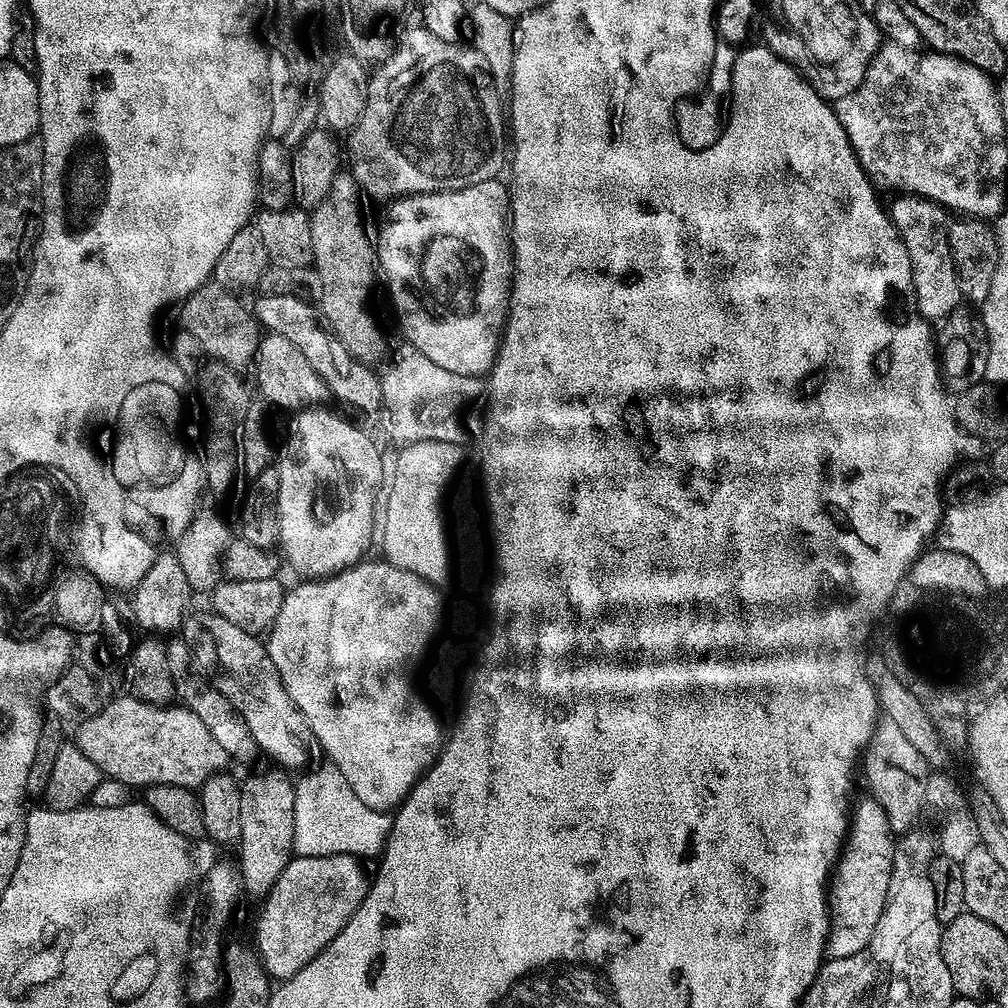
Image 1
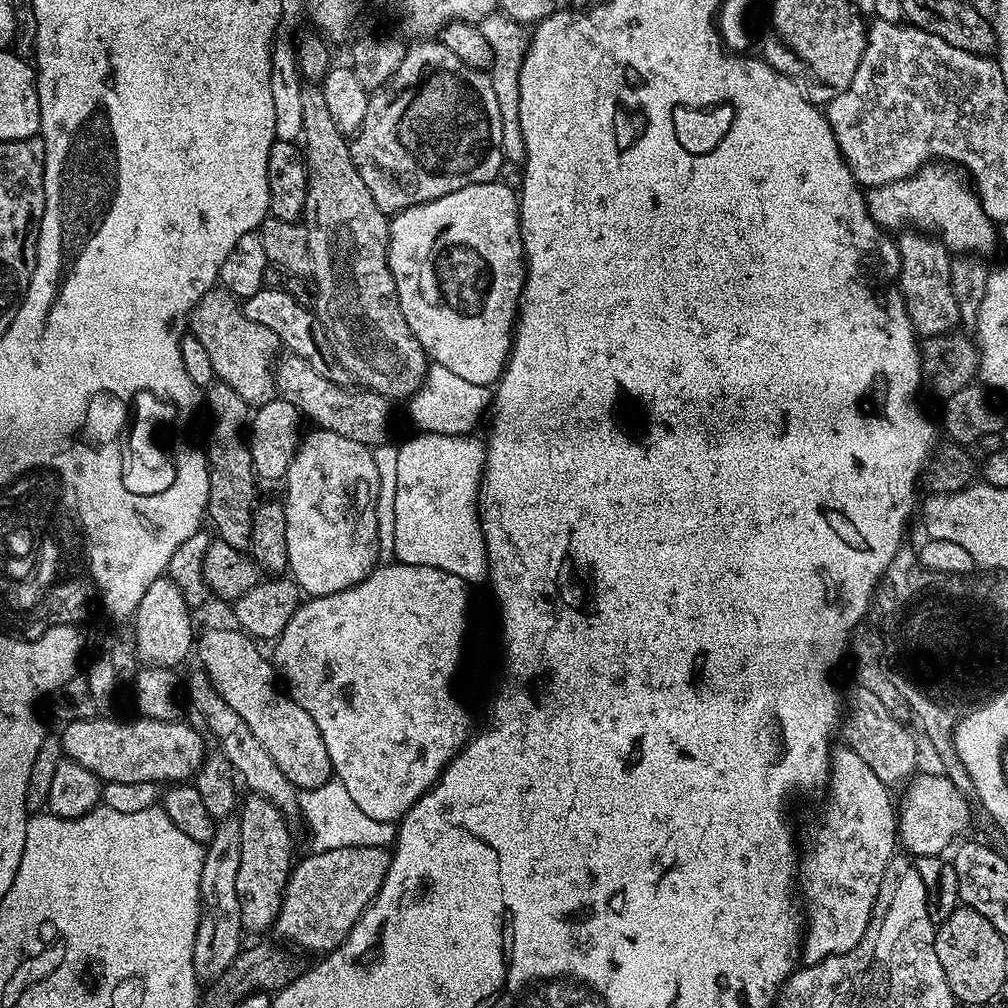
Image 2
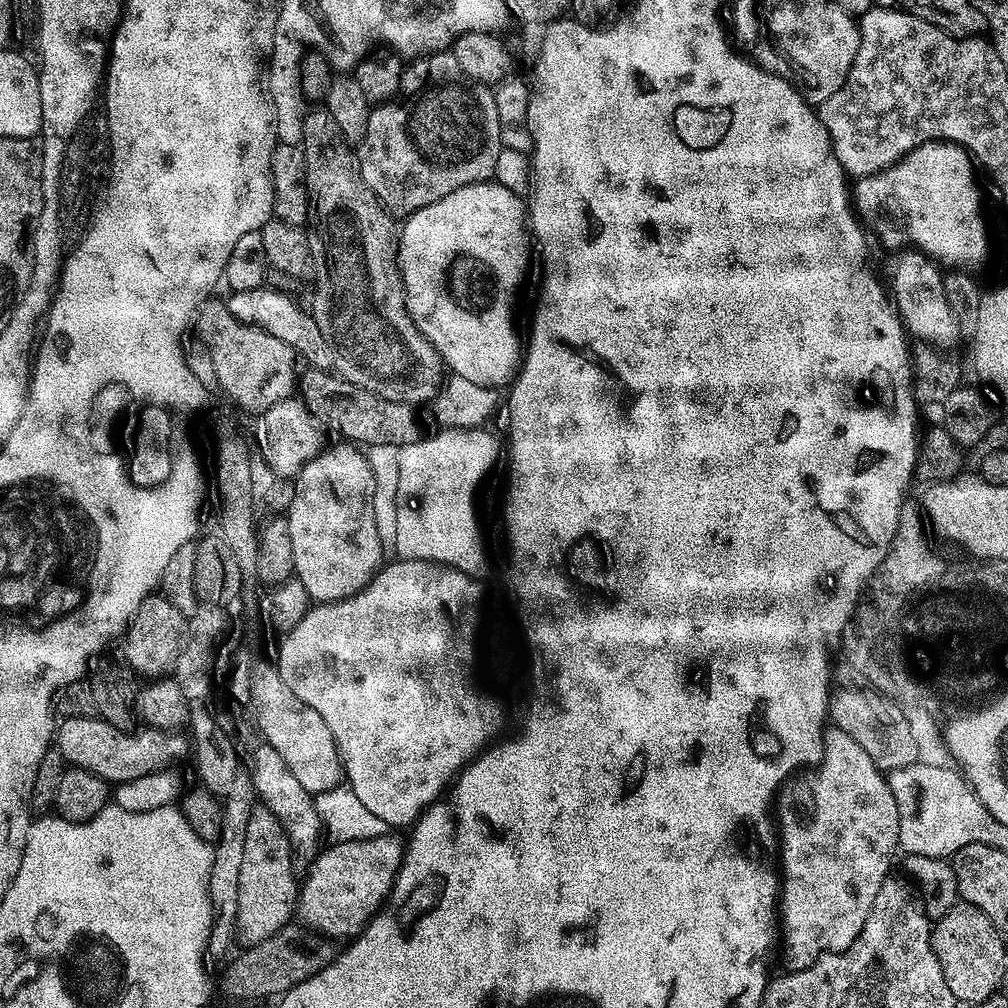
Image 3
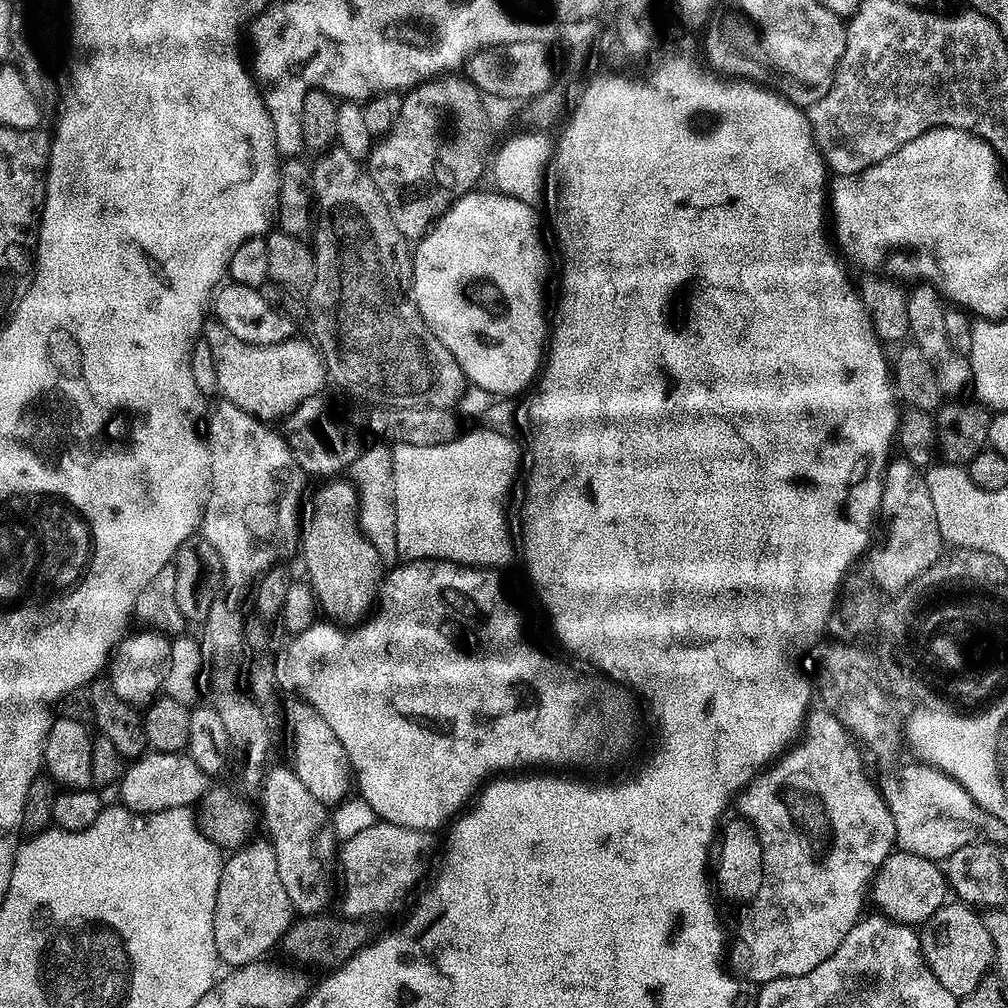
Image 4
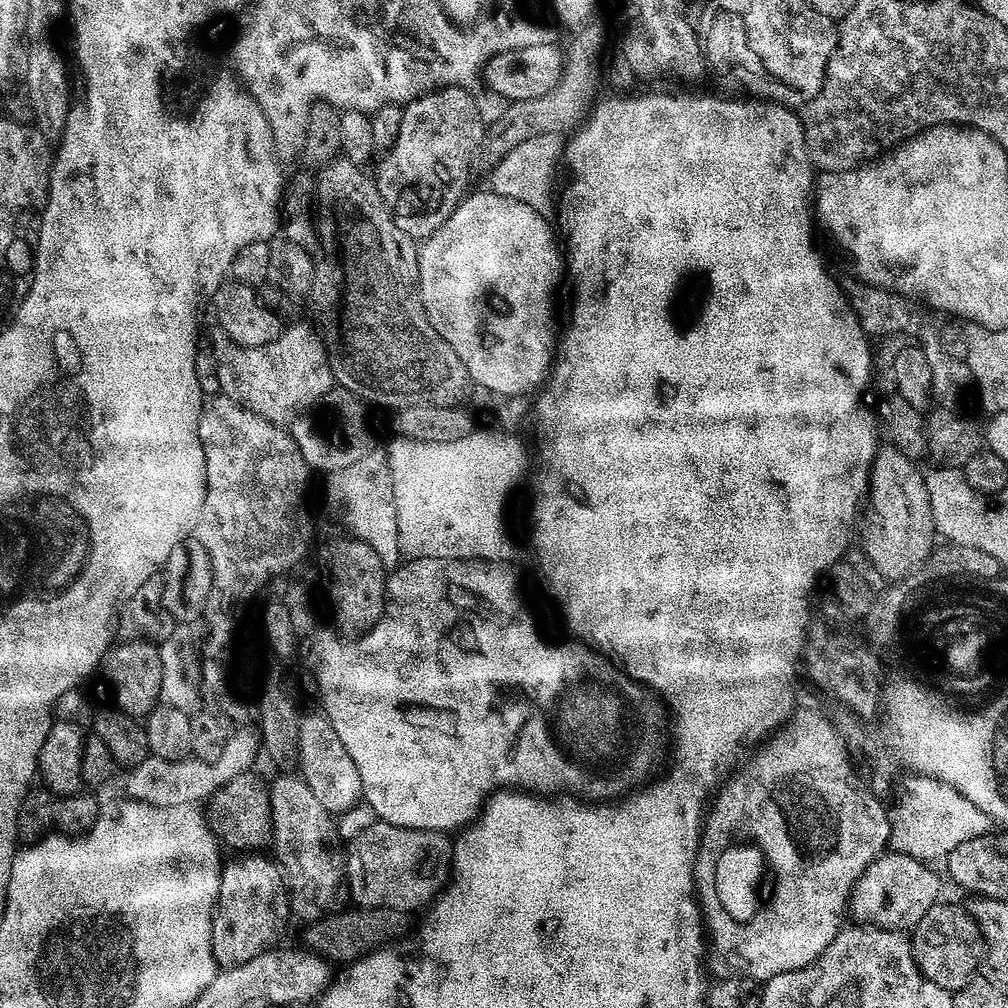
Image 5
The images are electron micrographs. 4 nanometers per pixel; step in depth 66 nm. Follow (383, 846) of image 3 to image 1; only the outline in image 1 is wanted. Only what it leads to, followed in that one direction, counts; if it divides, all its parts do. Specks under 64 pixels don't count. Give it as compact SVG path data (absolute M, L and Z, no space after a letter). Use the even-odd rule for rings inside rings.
M296 856L289 860L286 870L278 874L278 882L263 897L264 909L256 920L256 941L254 947L260 963L273 981L283 982L290 979L302 966L306 966L328 943L350 922L360 903L368 892L369 877L364 877L364 868L354 856Z

